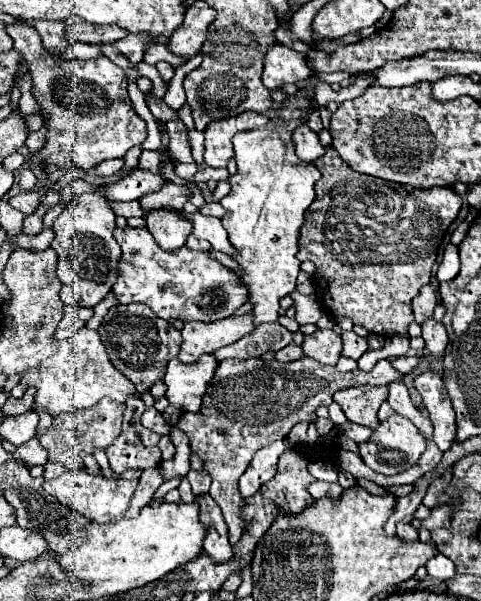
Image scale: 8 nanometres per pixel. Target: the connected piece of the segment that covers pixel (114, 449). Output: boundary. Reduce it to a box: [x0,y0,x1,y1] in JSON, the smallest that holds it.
[106,395,162,473]

